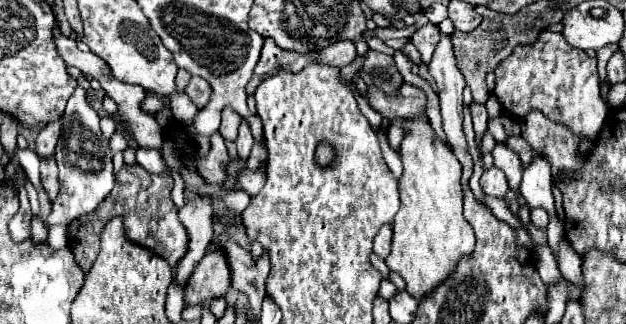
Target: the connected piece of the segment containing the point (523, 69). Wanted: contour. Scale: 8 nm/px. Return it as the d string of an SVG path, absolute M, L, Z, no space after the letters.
M543 30L533 44L515 46L511 56L497 64L495 76L493 96L513 120L525 120L531 110L539 110L577 136L587 140L599 136L609 108L599 90L597 58L589 58L585 52L571 48L563 36Z

